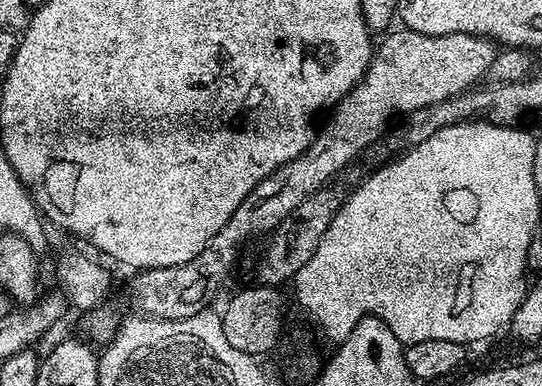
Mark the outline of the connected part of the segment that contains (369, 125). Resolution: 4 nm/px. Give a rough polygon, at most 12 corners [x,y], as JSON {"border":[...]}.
{"border":[[400,27],[312,142],[194,259],[141,269],[141,314],[199,313],[240,248],[397,119],[483,82],[497,46]]}

